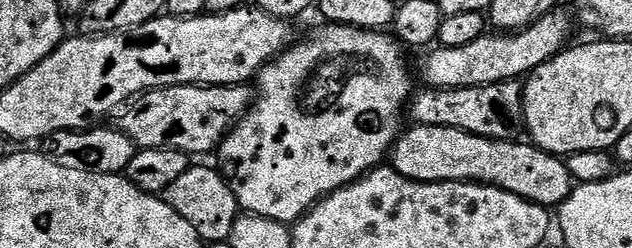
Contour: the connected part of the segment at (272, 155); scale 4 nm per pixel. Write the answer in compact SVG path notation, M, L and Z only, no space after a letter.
M327 23L322 25L304 43L296 42L280 52L275 59L261 68L257 76L257 84L253 91L253 102L250 107L244 111L238 123L231 128L227 138L219 144L217 156L219 155L218 170L224 179L233 189L233 193L239 202L240 212L256 215L257 217L269 217L278 223L294 225L319 202L320 199L327 198L334 191L347 187L350 183L366 175L368 171L375 170L390 156L391 148L395 145L395 140L401 134L398 115L404 114L409 100L413 94L411 87L411 71L407 68L407 59L404 48L390 34L383 31L366 31L356 27L342 27L336 23Z

